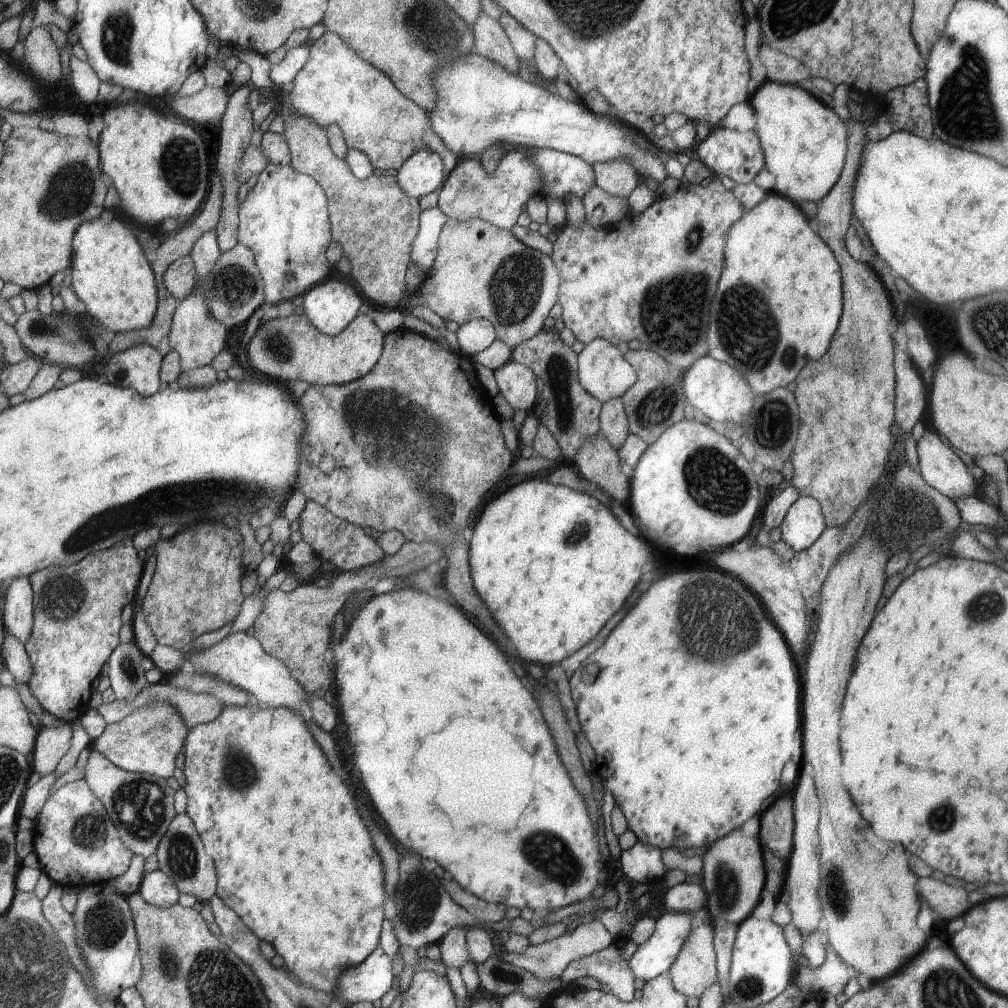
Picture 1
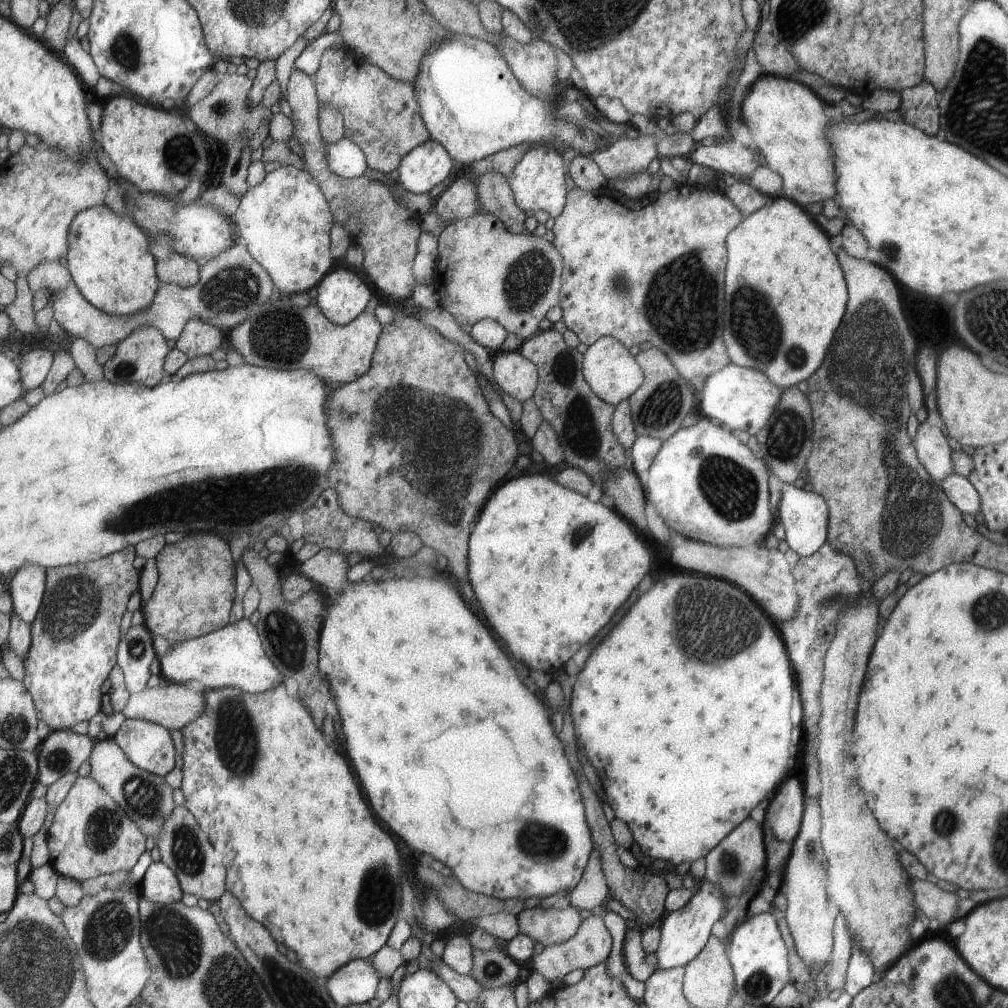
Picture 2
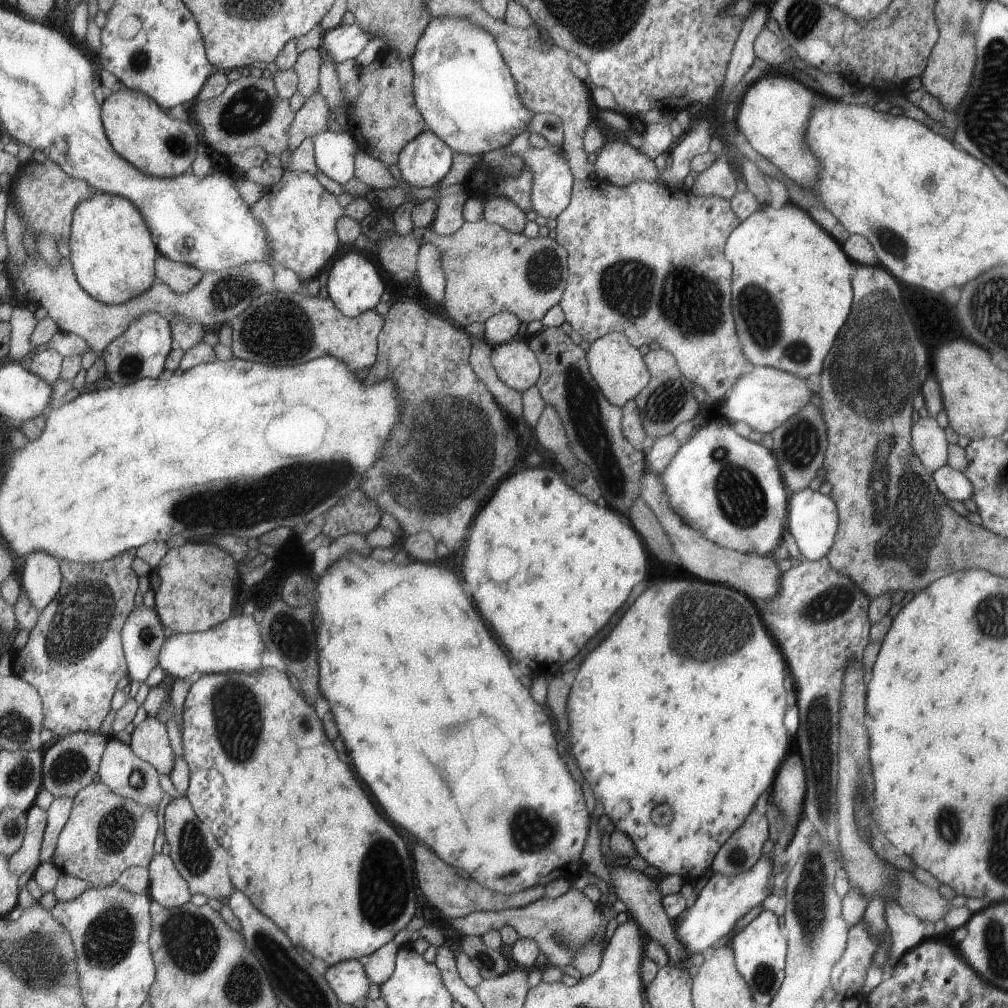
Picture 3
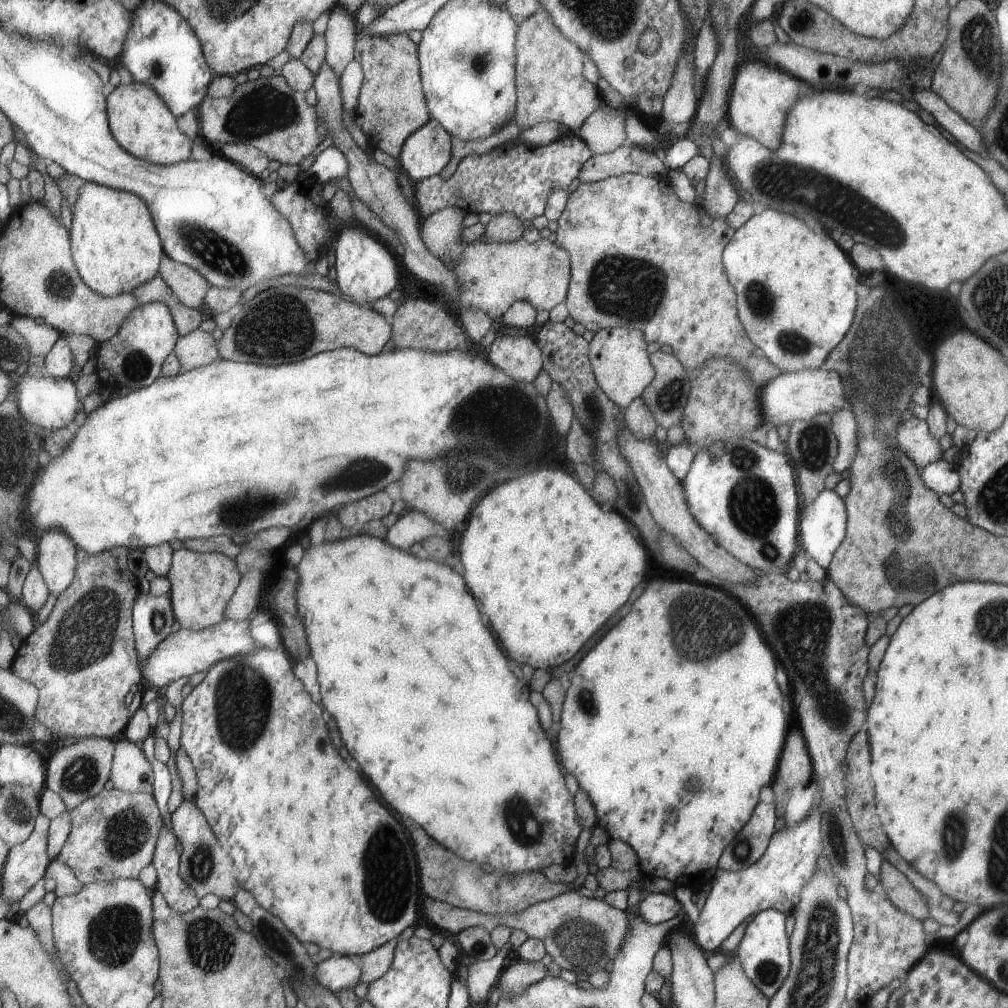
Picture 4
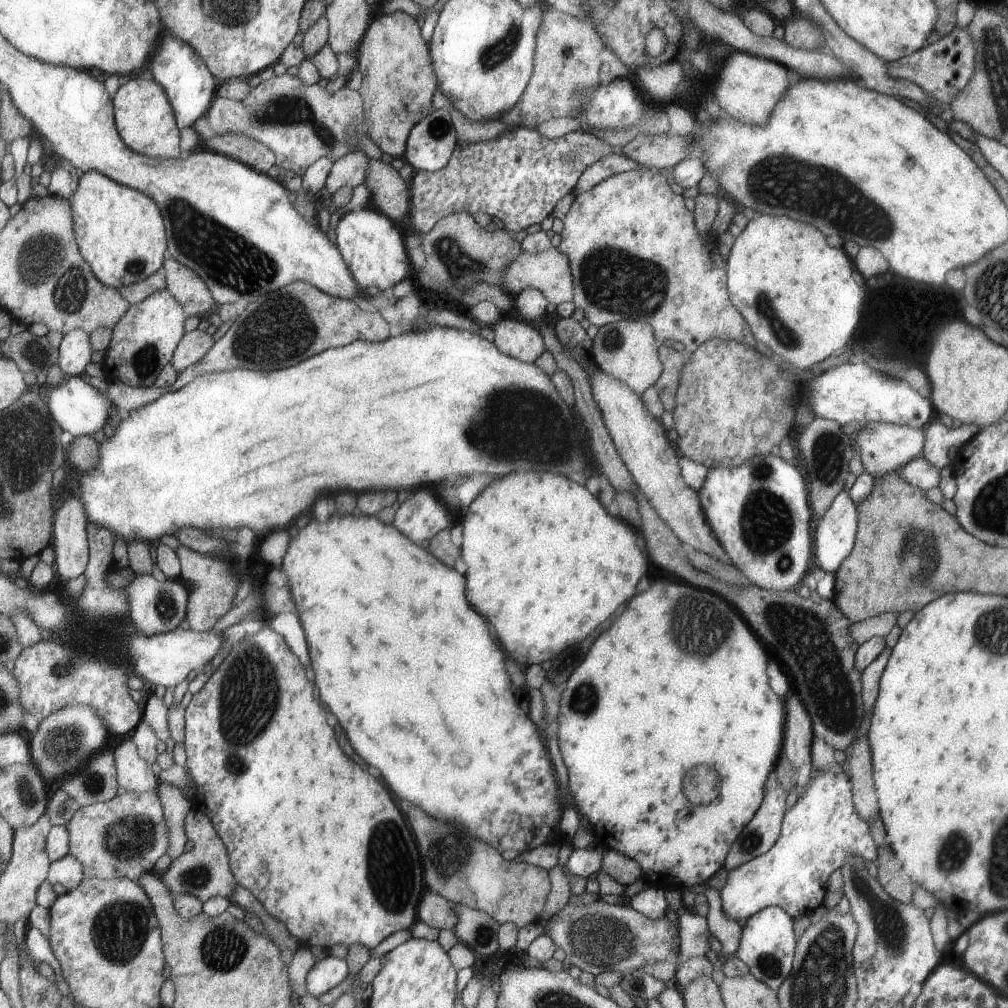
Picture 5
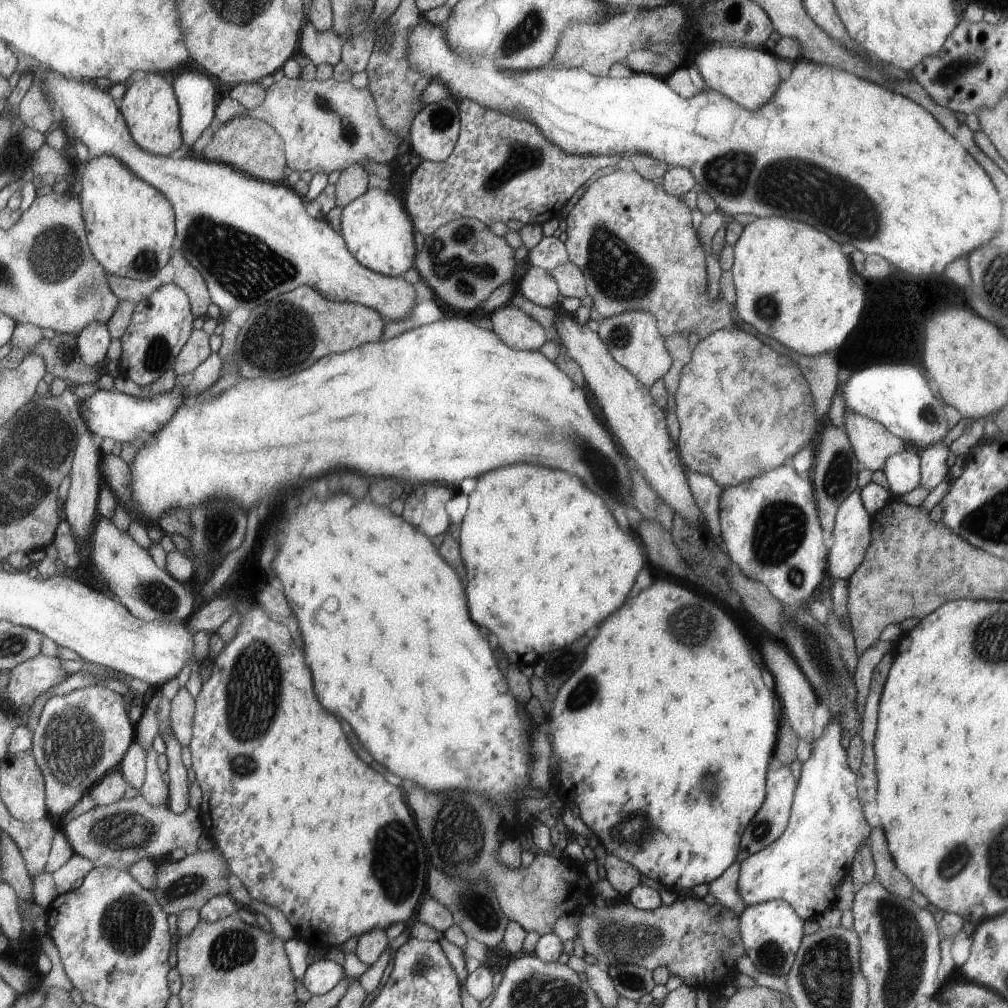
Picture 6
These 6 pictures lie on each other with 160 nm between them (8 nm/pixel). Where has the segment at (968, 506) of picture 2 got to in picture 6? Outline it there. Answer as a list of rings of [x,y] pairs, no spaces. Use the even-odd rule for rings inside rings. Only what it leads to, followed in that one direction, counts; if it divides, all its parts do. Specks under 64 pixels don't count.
[[[909,447],[891,455],[883,464],[881,472],[887,480],[888,490],[895,495],[904,495],[921,484],[920,458],[917,450]]]

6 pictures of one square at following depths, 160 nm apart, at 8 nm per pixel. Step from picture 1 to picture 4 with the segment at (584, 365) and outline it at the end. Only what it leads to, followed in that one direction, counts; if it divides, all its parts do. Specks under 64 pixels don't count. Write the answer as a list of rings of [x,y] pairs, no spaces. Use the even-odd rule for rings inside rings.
[[[605,328],[595,333],[588,344],[591,370],[600,390],[622,410],[639,398],[654,380],[654,368],[647,355],[643,333],[633,328]]]

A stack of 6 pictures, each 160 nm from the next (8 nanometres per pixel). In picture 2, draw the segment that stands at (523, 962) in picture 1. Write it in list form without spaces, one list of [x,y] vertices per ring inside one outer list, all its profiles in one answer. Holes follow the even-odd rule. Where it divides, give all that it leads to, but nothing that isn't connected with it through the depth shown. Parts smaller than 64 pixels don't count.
[[[592,915],[583,918],[575,934],[566,941],[547,945],[543,947],[542,952],[537,956],[532,956],[532,968],[549,982],[555,978],[562,979],[568,972],[575,969],[586,971],[596,964],[606,960],[611,948],[611,935],[603,924],[601,915]]]

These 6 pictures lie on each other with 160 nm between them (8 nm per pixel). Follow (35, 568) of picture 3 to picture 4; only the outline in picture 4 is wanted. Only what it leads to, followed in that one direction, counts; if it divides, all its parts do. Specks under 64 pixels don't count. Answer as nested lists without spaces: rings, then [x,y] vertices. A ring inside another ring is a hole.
[[[51,528],[36,541],[37,568],[49,586],[49,594],[61,596],[75,580],[77,544],[59,528]]]

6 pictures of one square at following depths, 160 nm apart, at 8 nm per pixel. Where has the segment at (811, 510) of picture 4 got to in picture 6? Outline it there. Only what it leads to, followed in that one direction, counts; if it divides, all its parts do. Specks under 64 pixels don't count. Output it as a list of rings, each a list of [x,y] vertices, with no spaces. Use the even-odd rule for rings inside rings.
[[[859,489],[851,492],[842,504],[839,504],[838,511],[835,512],[834,528],[831,530],[831,550],[827,556],[827,572],[830,580],[841,579],[847,581],[847,578],[853,574],[855,568],[859,567],[863,554],[870,544],[870,525],[871,516],[863,508],[862,500],[859,500]]]

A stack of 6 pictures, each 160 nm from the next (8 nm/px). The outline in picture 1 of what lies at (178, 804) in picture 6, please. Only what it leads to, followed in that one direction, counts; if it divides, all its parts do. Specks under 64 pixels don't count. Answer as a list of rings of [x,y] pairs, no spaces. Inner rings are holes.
[[[160,868],[143,877],[140,891],[149,904],[163,908],[175,906],[181,896],[178,884]]]

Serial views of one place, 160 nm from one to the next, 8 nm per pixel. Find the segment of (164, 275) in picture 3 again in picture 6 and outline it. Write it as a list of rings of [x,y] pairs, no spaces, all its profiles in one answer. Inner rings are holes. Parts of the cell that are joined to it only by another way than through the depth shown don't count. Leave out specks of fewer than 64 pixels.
[[[181,249],[173,252],[170,263],[175,266],[173,283],[187,292],[194,316],[207,316],[207,308],[211,306],[212,298],[203,274],[185,258]]]

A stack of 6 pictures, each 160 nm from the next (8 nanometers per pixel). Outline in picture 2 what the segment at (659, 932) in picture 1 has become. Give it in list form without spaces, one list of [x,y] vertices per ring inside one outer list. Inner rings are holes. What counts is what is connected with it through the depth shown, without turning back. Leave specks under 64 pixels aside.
[[[703,881],[699,891],[691,895],[685,906],[660,918],[659,926],[657,926],[661,934],[660,942],[654,952],[657,958],[657,969],[684,967],[691,959],[694,959],[706,946],[710,936],[709,930],[723,912],[727,912],[724,894],[717,885]]]

